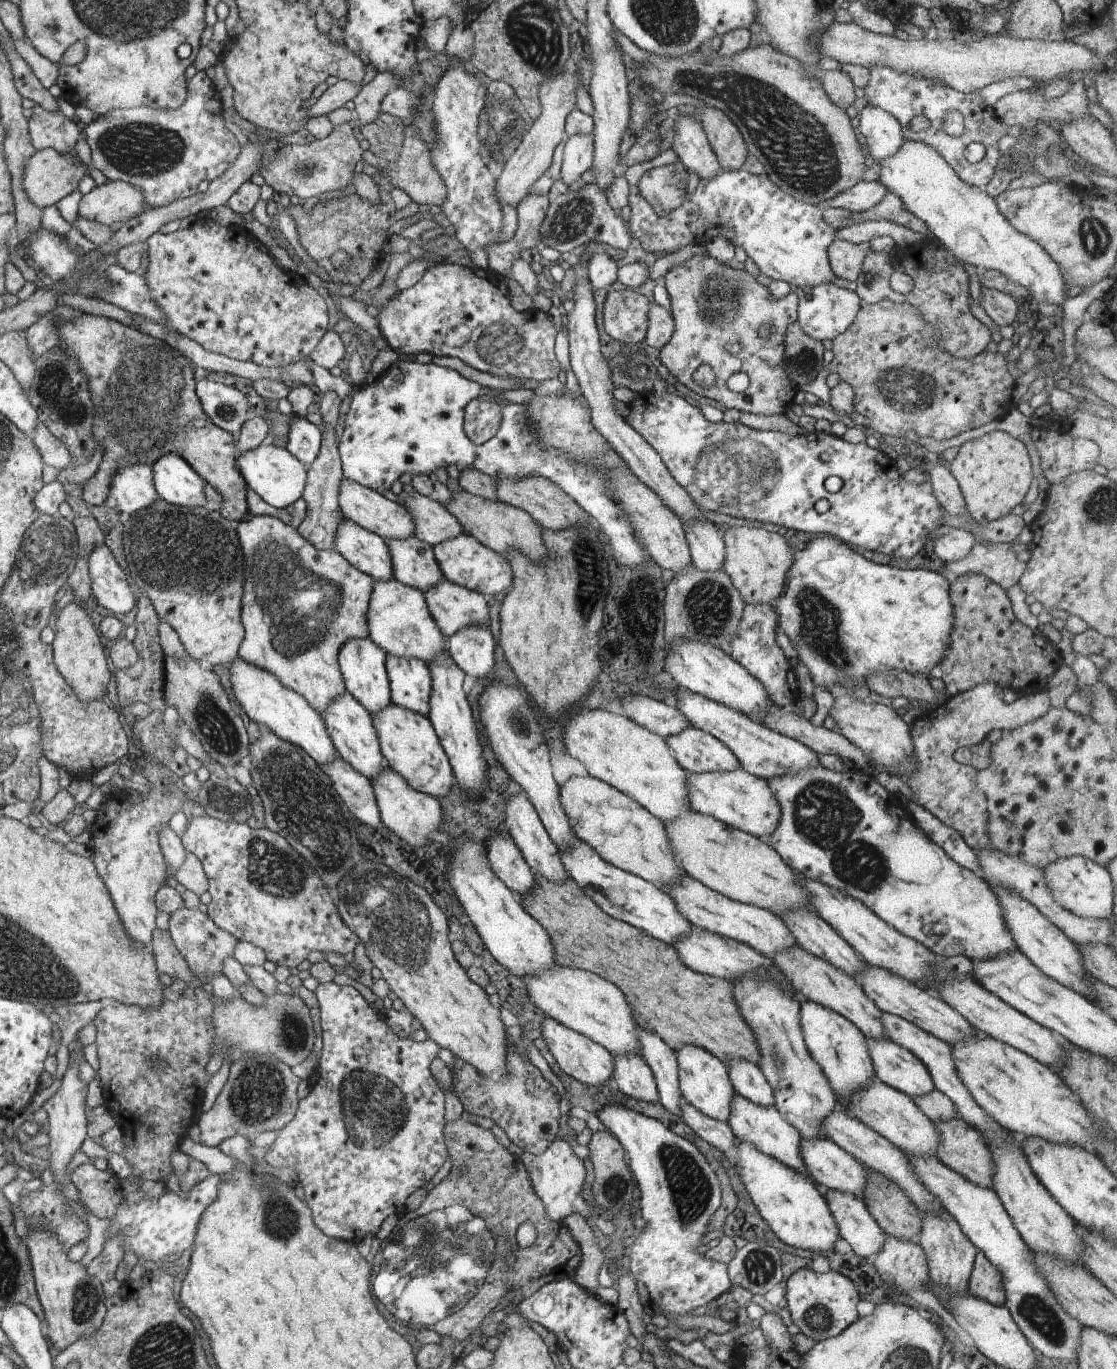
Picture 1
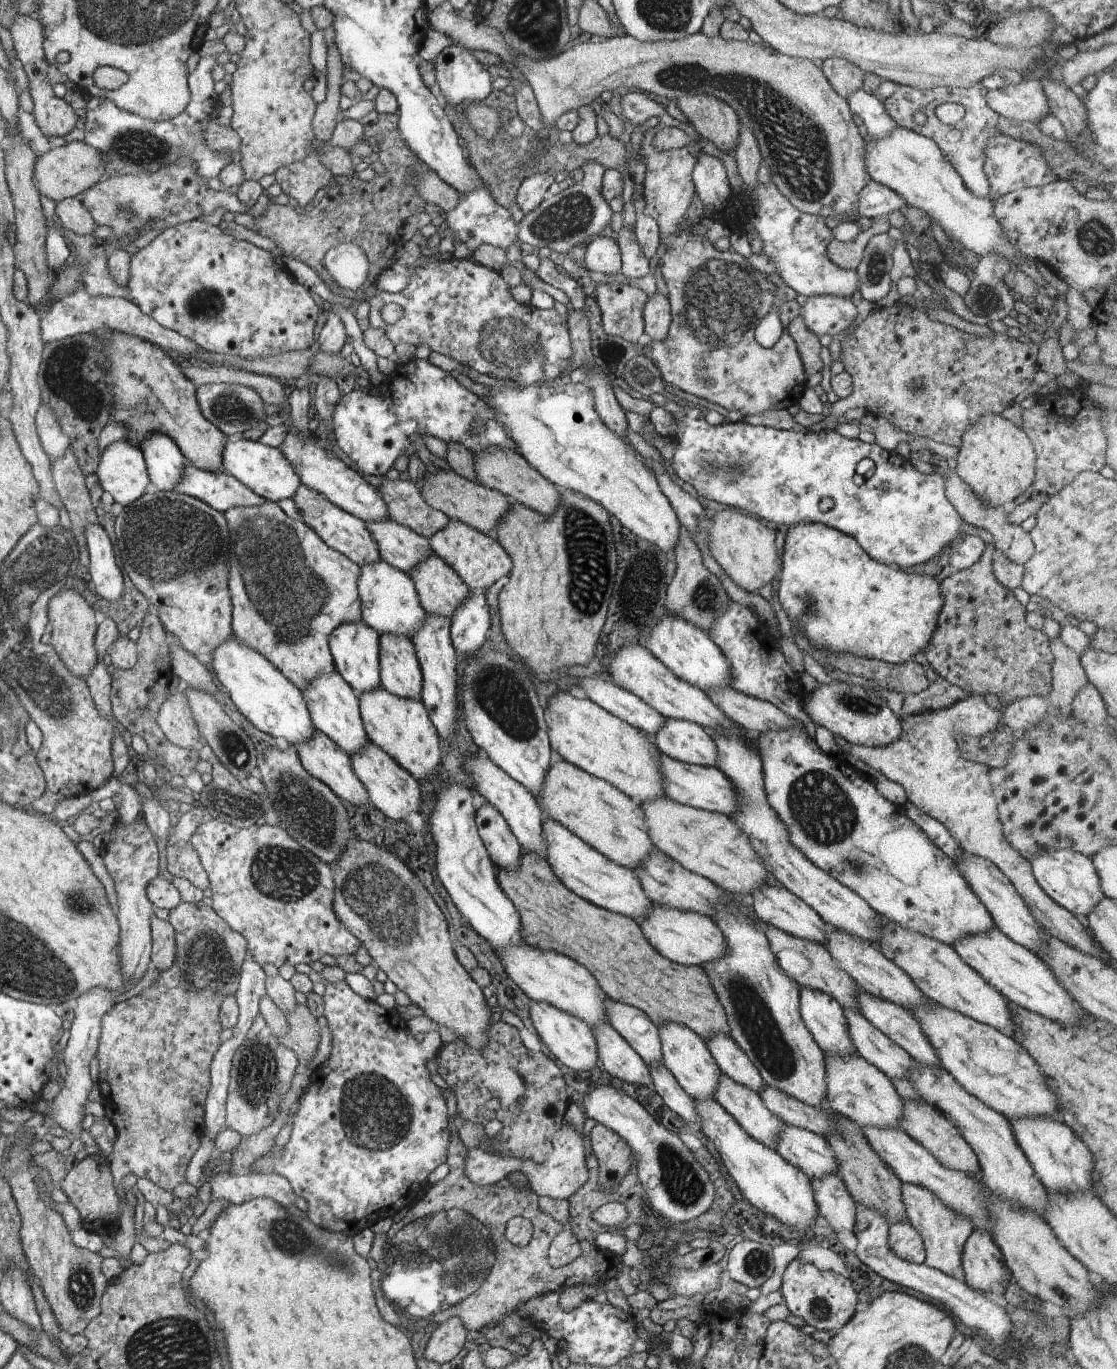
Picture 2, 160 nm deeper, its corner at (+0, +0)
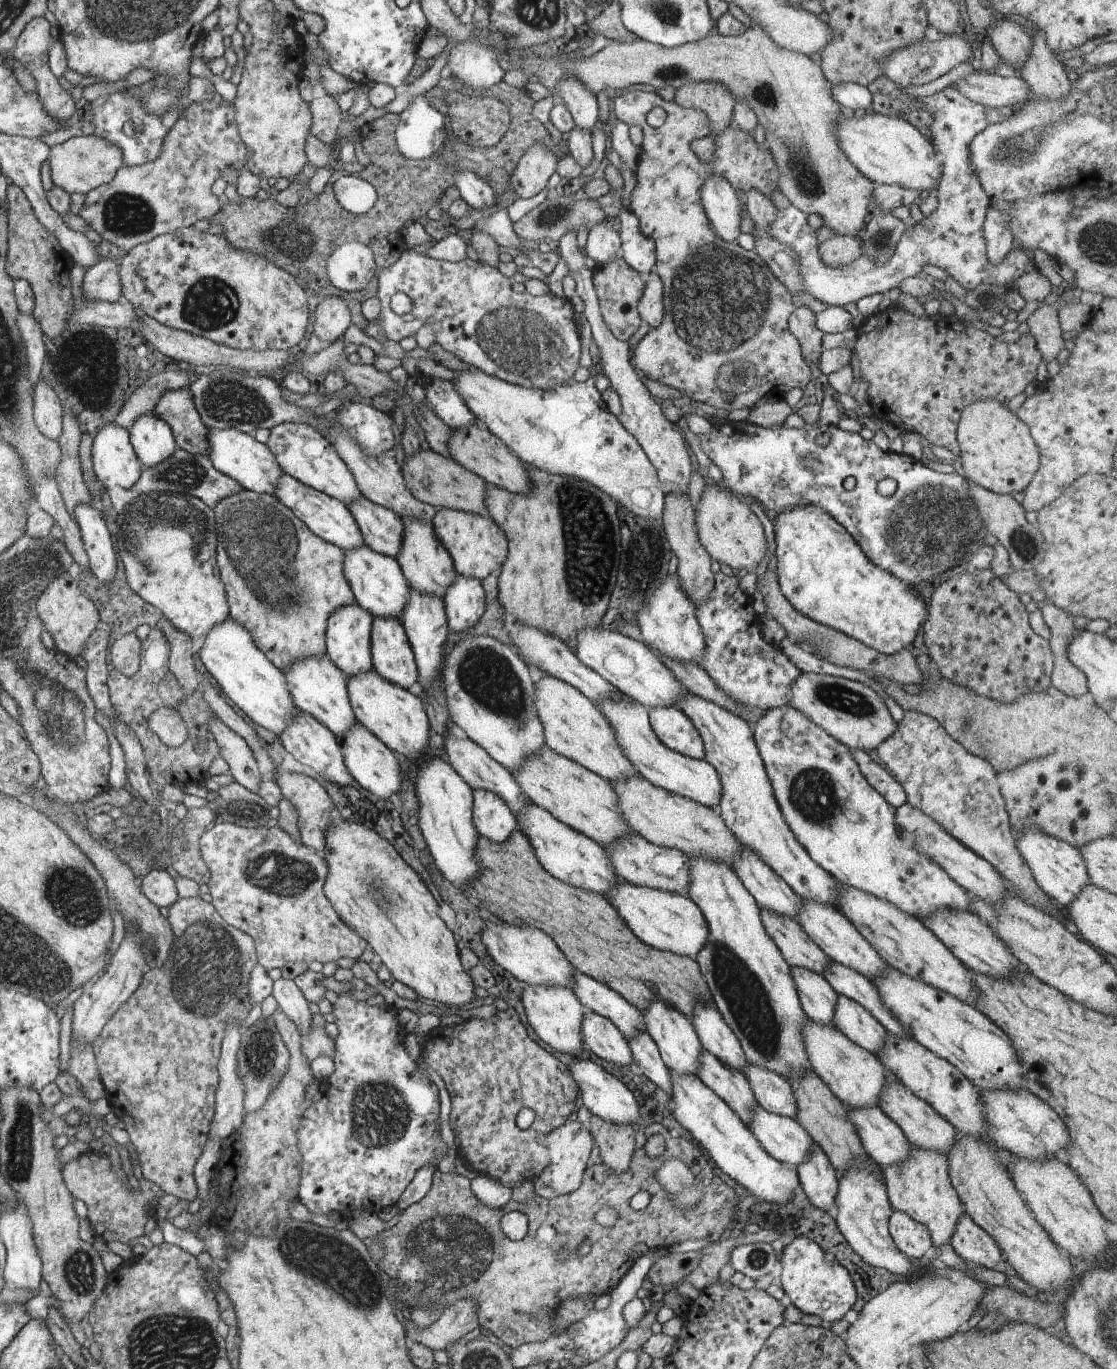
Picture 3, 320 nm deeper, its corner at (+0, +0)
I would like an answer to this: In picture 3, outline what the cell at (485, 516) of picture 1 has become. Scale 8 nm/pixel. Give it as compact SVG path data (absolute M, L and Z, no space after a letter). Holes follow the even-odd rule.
M420 448L414 454L405 454L401 472L404 474L405 485L409 491L423 503L436 508L451 508L469 513L485 513L486 511L485 492L488 483L450 457L442 456L432 449ZM422 480L428 480L428 486L424 486Z

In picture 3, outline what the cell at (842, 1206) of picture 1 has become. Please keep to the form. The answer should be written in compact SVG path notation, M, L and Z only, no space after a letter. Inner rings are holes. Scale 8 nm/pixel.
M812 1143L810 1154L797 1166L797 1176L812 1205L833 1215L838 1173L818 1143Z

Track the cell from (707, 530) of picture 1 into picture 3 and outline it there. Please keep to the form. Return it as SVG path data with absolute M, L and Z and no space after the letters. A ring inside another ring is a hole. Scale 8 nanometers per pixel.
M569 230L562 235L562 238L559 238L555 245L560 258L568 263L570 275L574 274L576 294L584 301L583 312L591 324L591 331L594 332L593 342L596 342L596 345L593 346L598 346L596 350L600 350L599 358L602 358L603 374L610 378L611 388L616 390L622 398L622 412L617 416L618 420L628 432L632 433L650 462L656 467L660 482L665 486L666 494L676 491L687 494L693 463L684 447L686 441L682 437L679 426L666 418L662 413L661 406L652 398L649 388L638 376L636 368L631 363L632 349L629 346L629 341L620 342L604 322L593 283L593 271L586 267L587 256L583 255L576 245L576 233L575 230Z

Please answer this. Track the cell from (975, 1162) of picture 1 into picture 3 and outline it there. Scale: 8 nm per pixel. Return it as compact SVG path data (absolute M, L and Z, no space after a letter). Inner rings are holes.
M900 1081L883 1084L878 1106L902 1129L910 1144L944 1153L946 1156L951 1151L951 1146L956 1142L957 1130L945 1118L921 1098L918 1098L910 1089Z

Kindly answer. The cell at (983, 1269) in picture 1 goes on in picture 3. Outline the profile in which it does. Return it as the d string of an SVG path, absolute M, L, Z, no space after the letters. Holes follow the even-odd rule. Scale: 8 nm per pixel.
M964 1213L955 1226L950 1242L956 1254L971 1266L994 1268L1004 1259L997 1242L982 1230L968 1213Z

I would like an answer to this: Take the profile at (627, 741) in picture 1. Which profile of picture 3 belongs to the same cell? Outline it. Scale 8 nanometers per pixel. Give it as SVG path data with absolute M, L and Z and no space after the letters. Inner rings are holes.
M547 675L533 683L533 698L544 729L545 743L553 751L599 774L606 781L640 775L619 747L610 721L583 692L563 680Z

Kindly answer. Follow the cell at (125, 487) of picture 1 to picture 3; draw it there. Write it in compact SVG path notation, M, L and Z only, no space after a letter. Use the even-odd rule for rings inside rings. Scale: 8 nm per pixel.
M106 424L101 431L98 431L97 438L94 439L93 461L94 472L103 488L118 484L122 488L130 489L141 478L143 464L137 457L129 430L122 425Z

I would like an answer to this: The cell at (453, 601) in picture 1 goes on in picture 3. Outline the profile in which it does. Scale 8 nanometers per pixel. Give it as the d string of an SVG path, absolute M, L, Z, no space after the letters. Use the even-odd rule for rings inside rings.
M405 516L400 519L404 525L404 542L401 544L401 550L398 551L396 559L401 565L405 579L412 589L421 593L437 594L443 598L446 589L457 575L450 553L442 541L438 540L432 522L429 523L412 516Z

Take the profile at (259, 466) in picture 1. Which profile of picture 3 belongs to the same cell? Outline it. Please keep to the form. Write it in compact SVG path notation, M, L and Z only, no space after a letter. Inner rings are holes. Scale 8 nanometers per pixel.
M211 428L208 430L208 436L209 449L206 455L213 461L214 468L226 473L226 476L233 477L242 489L273 495L284 472L269 445L258 442L254 437L236 429Z

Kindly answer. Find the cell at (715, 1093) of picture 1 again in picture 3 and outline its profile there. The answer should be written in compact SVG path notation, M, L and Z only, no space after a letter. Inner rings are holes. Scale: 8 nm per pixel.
M654 999L647 1004L647 1007L640 1011L645 1024L645 1031L656 1043L660 1056L668 1070L679 1073L690 1073L697 1076L701 1052L704 1050L691 1018L680 1012L677 1008L671 1007L662 999Z

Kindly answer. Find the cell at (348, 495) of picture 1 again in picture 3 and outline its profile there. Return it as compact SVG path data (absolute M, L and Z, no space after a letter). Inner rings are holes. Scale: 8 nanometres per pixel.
M282 423L269 430L268 440L265 442L281 465L284 473L296 477L304 484L320 492L328 493L336 500L341 500L348 505L360 497L364 497L357 487L353 473L350 472L348 465L337 455L337 449L331 445L313 425L306 423Z

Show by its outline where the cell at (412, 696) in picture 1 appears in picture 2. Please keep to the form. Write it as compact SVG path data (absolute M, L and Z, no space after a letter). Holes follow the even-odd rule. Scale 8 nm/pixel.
M381 634L381 684L396 696L421 700L424 673L414 654L410 638L404 635Z

